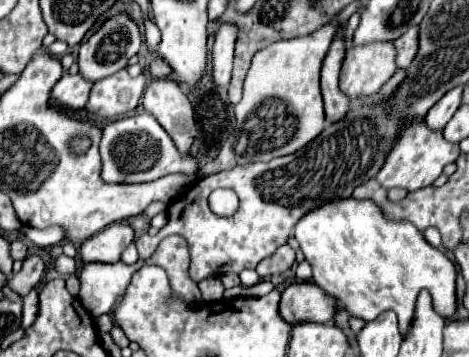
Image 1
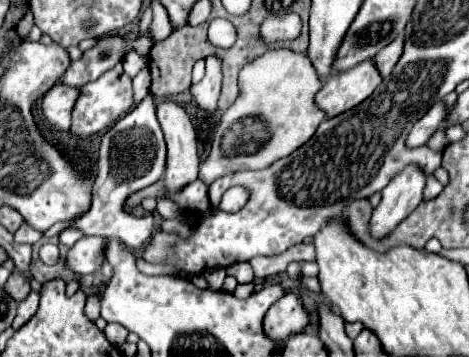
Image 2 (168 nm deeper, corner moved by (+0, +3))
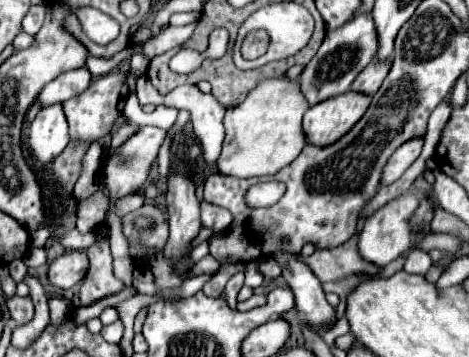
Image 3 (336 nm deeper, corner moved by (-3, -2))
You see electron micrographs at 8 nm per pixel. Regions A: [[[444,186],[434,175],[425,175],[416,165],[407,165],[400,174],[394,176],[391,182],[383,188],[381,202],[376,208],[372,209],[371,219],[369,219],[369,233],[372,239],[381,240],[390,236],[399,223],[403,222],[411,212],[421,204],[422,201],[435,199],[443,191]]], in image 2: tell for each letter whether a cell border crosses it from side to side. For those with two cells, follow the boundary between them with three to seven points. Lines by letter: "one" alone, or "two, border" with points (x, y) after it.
A: two, border (428, 175), (422, 188), (423, 200)

